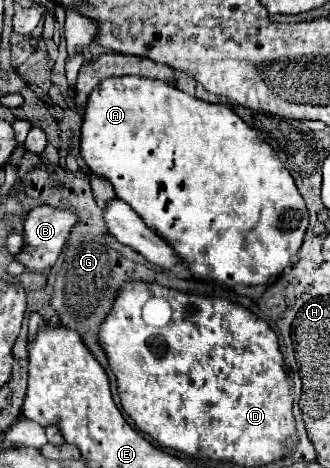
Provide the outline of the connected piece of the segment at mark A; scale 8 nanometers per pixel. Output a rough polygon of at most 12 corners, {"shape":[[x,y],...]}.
{"shape":[[142,75],[80,157],[226,285],[290,267],[308,209],[230,107]]}

